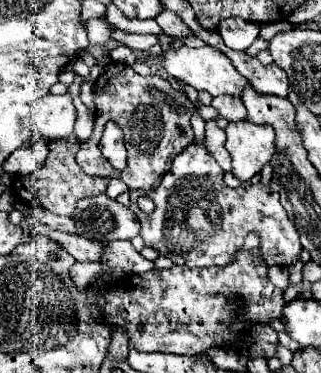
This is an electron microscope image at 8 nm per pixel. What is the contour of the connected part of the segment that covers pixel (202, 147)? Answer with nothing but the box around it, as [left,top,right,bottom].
[136,140,302,268]

